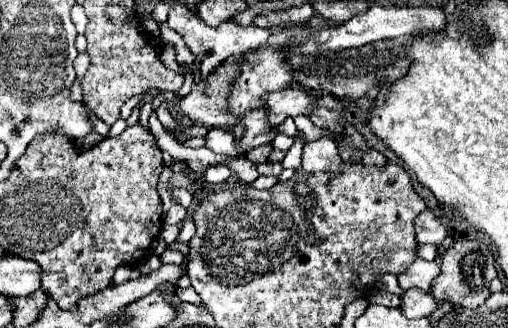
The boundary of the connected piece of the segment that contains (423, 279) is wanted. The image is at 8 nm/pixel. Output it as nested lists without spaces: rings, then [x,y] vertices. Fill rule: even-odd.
[[[416,259],[406,271],[402,271],[402,275],[398,275],[398,283],[404,291],[406,289],[430,291],[432,281],[438,277],[438,273],[440,273],[440,267],[436,261]]]

